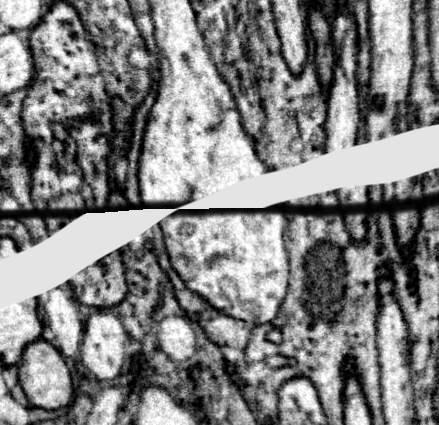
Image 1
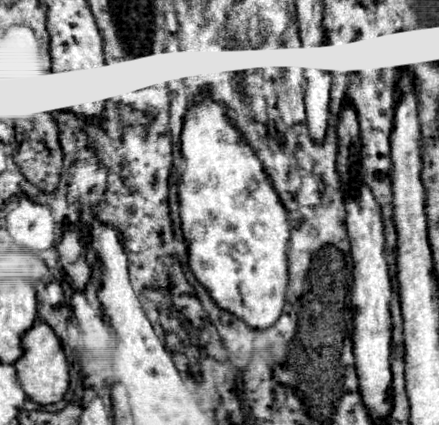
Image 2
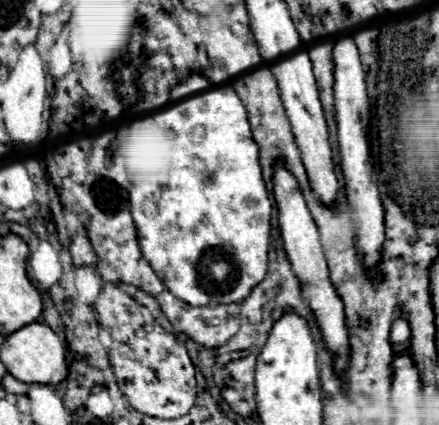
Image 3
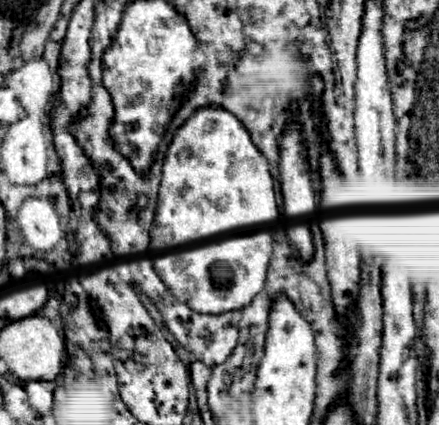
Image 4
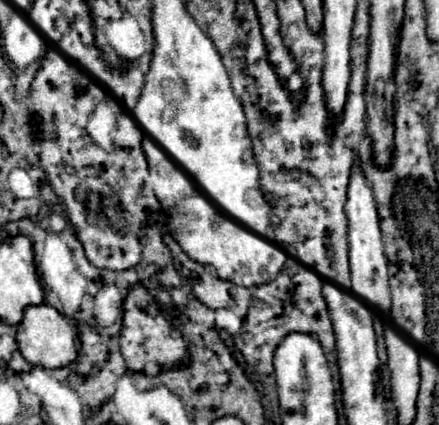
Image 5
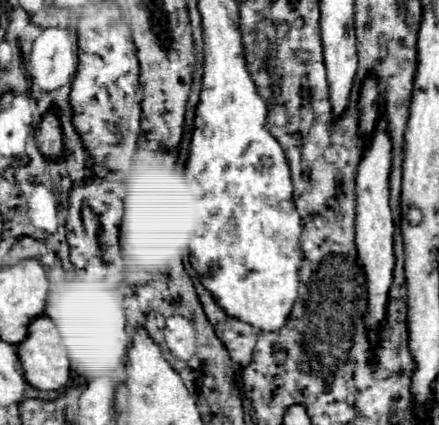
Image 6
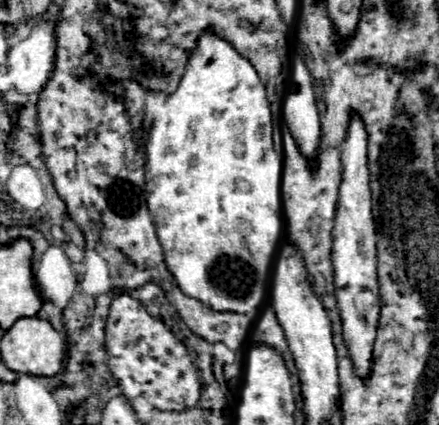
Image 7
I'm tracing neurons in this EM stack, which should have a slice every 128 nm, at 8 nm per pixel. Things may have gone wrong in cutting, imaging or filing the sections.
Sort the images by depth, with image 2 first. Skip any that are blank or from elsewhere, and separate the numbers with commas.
2, 6, 1, 5, 7, 3, 4

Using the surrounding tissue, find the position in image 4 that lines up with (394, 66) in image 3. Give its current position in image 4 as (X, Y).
(423, 131)

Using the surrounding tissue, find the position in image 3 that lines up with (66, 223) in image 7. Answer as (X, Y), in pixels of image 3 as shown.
(51, 221)

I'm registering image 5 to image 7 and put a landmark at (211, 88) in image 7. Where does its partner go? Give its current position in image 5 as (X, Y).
(177, 83)

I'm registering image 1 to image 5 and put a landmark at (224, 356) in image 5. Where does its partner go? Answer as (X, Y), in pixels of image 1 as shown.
(222, 389)

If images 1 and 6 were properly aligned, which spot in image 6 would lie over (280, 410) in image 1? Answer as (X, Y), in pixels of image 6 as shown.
(277, 420)

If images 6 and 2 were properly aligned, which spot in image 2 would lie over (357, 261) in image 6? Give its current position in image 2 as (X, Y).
(346, 243)

